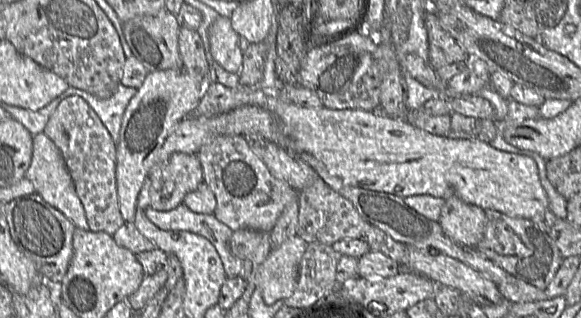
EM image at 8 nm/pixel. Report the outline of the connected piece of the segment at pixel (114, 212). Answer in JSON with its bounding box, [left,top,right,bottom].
[43,96,123,235]

